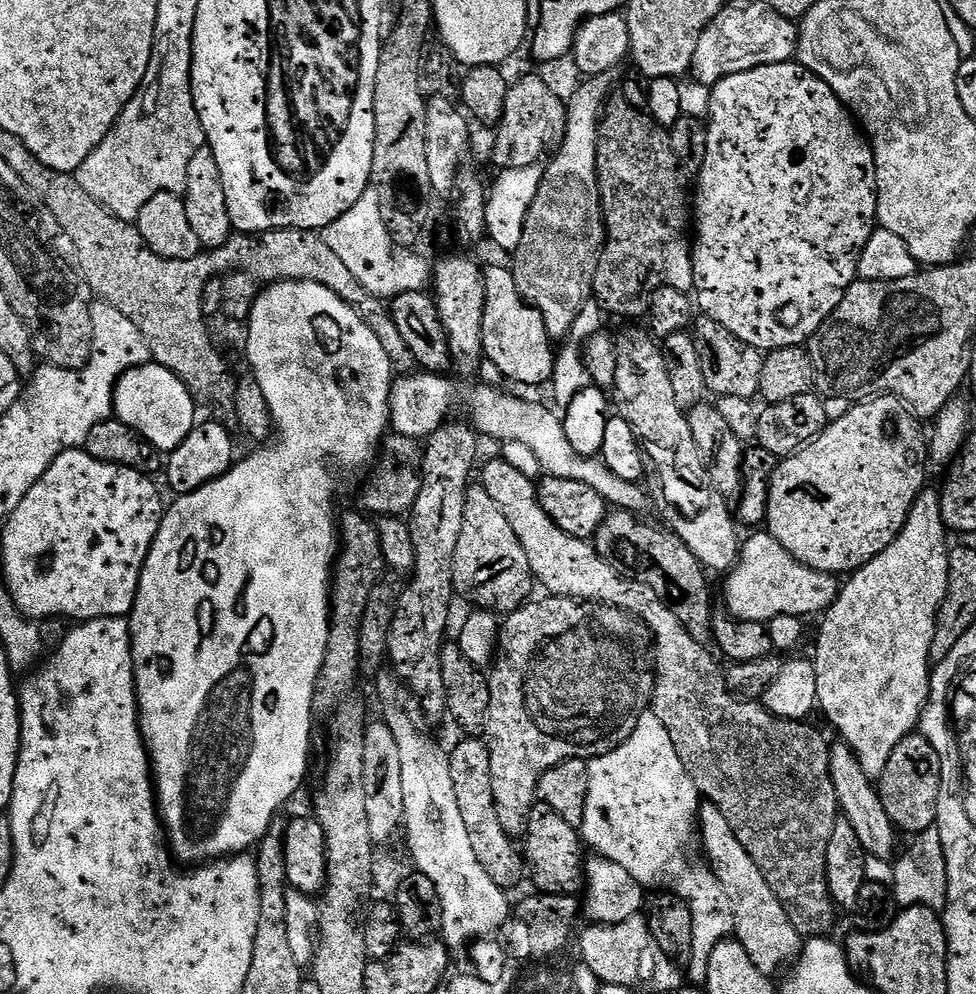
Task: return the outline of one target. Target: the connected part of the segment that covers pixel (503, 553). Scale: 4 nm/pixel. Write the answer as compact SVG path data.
M483 486L469 487L465 495L465 514L453 562L453 586L456 590L475 590L498 582L505 568L512 563L519 564L525 570L530 566L530 558L526 558L526 550L522 550L522 542L518 542L518 534L514 534L498 502L486 494Z

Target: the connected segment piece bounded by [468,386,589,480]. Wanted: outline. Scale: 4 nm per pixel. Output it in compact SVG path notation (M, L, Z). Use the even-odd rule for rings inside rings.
M479 386L468 392L468 408L472 411L471 423L484 423L488 432L499 442L519 442L530 446L538 454L540 467L547 475L562 479L577 480L582 470L588 468L587 456L580 456L566 438L561 417L555 411L548 411L540 404L527 404L525 400L513 398L499 387ZM557 415L557 417L556 417Z

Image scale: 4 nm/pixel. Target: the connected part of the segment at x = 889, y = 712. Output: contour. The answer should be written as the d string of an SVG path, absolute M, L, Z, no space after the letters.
M933 487L919 492L913 497L910 514L903 526L903 530L899 532L898 538L876 555L870 562L866 563L858 571L851 573L851 576L841 585L841 590L835 603L832 604L831 610L823 613L824 621L820 624L820 637L816 640L816 656L814 655L814 663L816 665L816 681L818 682L818 694L816 695L816 703L819 711L824 711L824 716L840 731L839 739L843 743L850 746L850 750L858 758L858 762L862 766L862 770L866 770L866 774L873 778L878 778L882 774L882 770L886 770L886 762L890 762L890 754L894 754L894 746L898 746L898 742L902 742L902 738L913 735L917 731L920 723L920 715L927 706L930 682L930 646L932 639L936 633L936 615L940 613L942 602L945 600L946 590L949 588L949 554L951 552L950 543L948 544L948 531L942 522L941 502L939 491Z

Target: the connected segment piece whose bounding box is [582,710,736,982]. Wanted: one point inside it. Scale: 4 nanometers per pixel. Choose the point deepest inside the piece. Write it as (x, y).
(641, 807)

